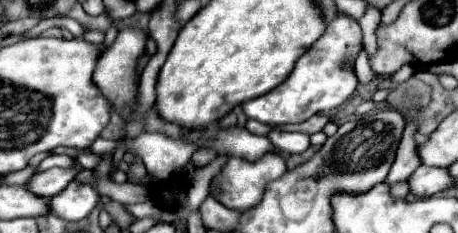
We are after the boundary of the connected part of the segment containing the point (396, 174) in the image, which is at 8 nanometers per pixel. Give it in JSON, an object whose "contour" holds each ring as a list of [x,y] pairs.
{"contour":[[[410,121],[406,123],[406,129],[404,129],[404,135],[402,135],[402,141],[400,141],[400,147],[398,147],[398,153],[396,153],[396,161],[388,173],[388,179],[386,183],[396,183],[396,181],[406,181],[408,175],[412,175],[412,171],[416,171],[420,167],[420,157],[416,155],[416,139],[414,135],[418,133],[418,121]]]}

